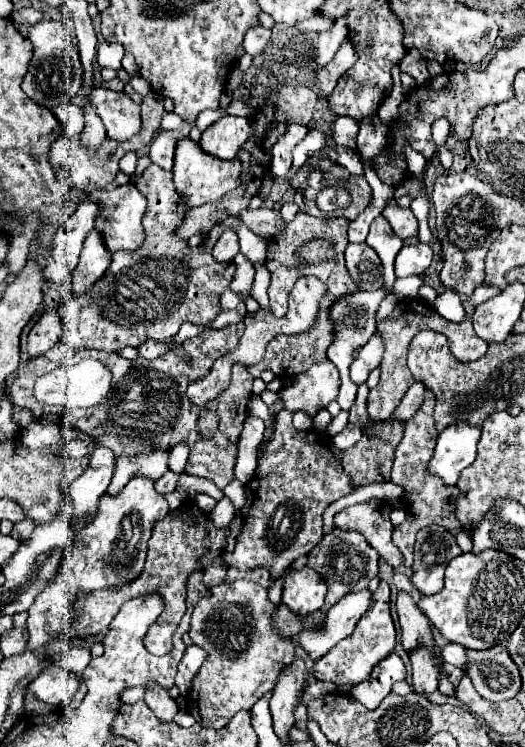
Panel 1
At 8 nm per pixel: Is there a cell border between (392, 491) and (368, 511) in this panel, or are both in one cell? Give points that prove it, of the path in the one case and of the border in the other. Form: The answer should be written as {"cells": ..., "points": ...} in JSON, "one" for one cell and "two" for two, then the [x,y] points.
{"cells":"two","points":[[335,527],[334,516],[340,510],[348,508],[348,506],[361,504],[371,499],[390,503]]}

